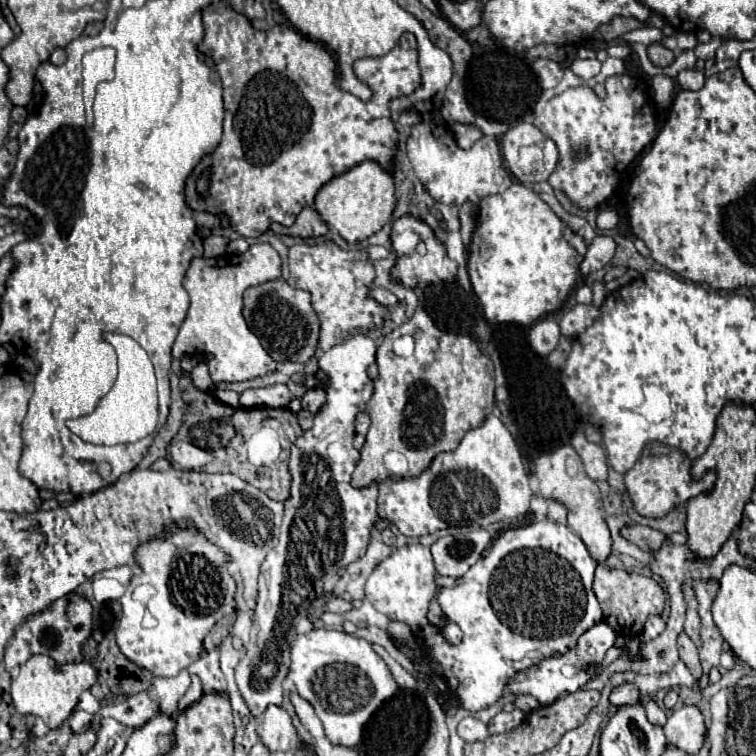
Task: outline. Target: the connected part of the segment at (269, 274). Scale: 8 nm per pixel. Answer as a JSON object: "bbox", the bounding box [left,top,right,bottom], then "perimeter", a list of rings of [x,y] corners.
{"bbox":[172,243,280,383],"perimeter":[[[256,243],[242,255],[222,255],[214,259],[196,257],[184,277],[184,289],[190,295],[190,309],[174,341],[172,355],[206,353],[209,374],[214,383],[248,381],[276,369],[276,361],[268,357],[258,337],[248,329],[242,317],[242,293],[252,285],[262,285],[270,279],[280,279],[280,255],[272,245]]]}

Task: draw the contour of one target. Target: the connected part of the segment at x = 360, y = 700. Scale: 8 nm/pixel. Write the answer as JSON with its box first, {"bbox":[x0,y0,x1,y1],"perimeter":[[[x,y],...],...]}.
{"bbox":[288,629,398,745],"perimeter":[[[312,629],[296,635],[290,645],[288,679],[300,697],[312,703],[324,723],[326,737],[334,745],[358,745],[362,729],[382,701],[398,691],[386,663],[372,651],[370,643],[336,629]]]}

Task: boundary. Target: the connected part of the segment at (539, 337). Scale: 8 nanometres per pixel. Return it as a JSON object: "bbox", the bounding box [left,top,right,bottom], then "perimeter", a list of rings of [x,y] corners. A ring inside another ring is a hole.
{"bbox":[528,317,560,357],"perimeter":[[[544,317],[544,319],[536,321],[528,331],[530,347],[540,357],[546,357],[552,349],[556,349],[558,339],[560,339],[560,327],[552,317]]]}

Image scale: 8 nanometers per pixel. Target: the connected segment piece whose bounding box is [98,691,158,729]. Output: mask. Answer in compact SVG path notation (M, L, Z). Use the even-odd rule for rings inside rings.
M142 691L138 695L128 695L124 701L100 707L100 711L98 711L100 717L114 717L116 721L120 721L122 725L132 727L132 729L142 727L156 713L158 713L158 707L152 701L148 691Z

